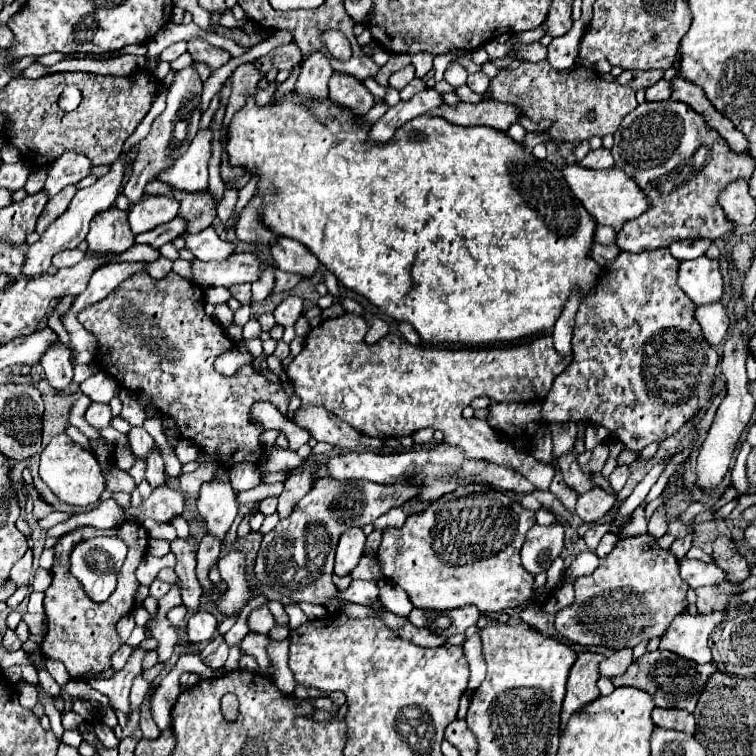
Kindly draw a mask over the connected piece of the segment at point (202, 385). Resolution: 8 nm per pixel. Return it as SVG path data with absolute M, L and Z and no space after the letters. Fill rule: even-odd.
M140 271L138 275L122 281L120 287L116 287L106 299L84 307L78 315L78 321L98 339L98 367L112 375L126 389L146 393L164 415L176 419L182 437L192 439L206 453L218 451L224 467L234 467L242 461L258 463L262 455L258 437L264 429L252 421L250 405L254 401L270 401L280 409L282 415L286 415L290 401L280 383L270 385L270 379L256 373L252 365L238 369L234 377L224 377L214 369L214 359L228 351L232 347L232 341L226 337L224 329L204 313L202 287L176 275L174 271L166 275L166 279L150 279L146 271Z

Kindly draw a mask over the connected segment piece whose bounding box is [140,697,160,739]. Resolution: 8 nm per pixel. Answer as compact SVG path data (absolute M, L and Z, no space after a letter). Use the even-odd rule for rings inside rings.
M146 697L144 705L142 705L142 713L140 713L140 729L142 729L142 737L144 737L144 739L154 739L154 737L158 737L160 729L158 729L156 723L152 721L152 715L150 715L150 711L148 711L148 699L150 699L150 697Z

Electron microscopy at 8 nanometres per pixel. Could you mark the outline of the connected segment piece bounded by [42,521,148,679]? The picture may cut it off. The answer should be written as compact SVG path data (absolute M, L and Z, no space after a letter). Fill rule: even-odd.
M126 521L114 529L94 529L94 527L78 527L58 539L54 545L54 565L52 565L52 583L46 589L44 597L44 613L46 613L46 623L48 631L42 641L42 653L50 659L58 659L66 665L68 673L72 679L80 679L80 675L92 673L92 671L106 671L110 669L110 659L118 651L120 641L116 633L116 623L132 611L138 581L136 581L136 567L146 555L146 545L148 545L148 533L146 529L136 523L136 521ZM98 535L110 535L110 537L120 537L128 549L130 549L130 559L124 561L124 569L118 573L118 587L116 591L104 601L104 603L94 603L82 589L82 585L68 573L68 555L74 549L76 543L84 539L92 539Z

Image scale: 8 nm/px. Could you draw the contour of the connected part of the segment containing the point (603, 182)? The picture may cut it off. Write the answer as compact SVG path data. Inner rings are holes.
M566 163L566 165L562 165L560 171L562 171L566 183L570 185L572 193L582 201L586 211L600 225L610 225L616 231L620 231L618 227L622 227L622 223L626 219L634 219L634 217L642 215L648 209L644 193L638 189L634 179L628 177L622 169L612 167L612 169L606 169L606 171L594 171L594 169L582 167L580 163Z

